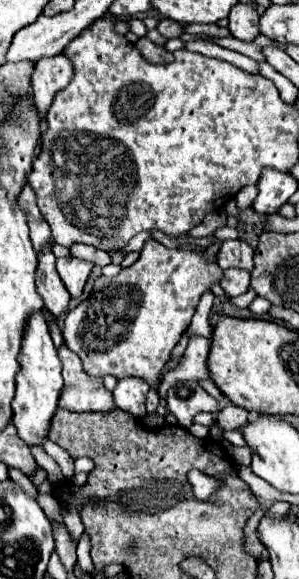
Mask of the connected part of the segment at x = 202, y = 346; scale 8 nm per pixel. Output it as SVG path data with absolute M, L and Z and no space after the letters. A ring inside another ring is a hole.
M191 338L185 354L181 356L177 368L169 370L163 376L161 382L161 396L165 396L167 388L185 382L185 380L211 380L209 376L209 366L207 366L207 356L209 356L209 340L207 338Z

